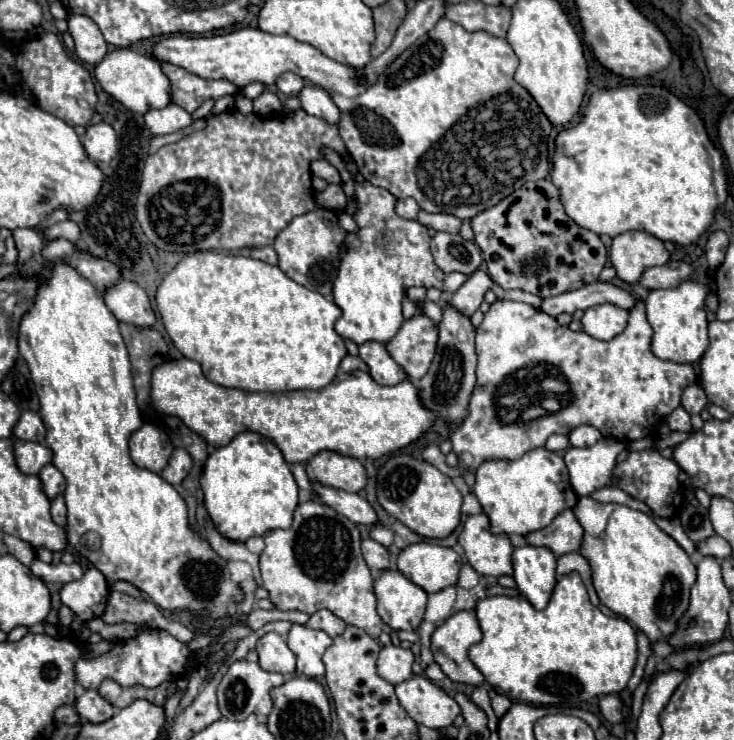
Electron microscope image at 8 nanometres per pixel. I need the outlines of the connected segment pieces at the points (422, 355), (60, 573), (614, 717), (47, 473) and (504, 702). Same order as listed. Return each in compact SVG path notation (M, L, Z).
M416 314L402 324L398 334L386 344L390 356L402 366L410 380L420 380L436 354L438 328L424 314Z
M38 558L32 562L30 570L34 576L38 576L45 583L66 584L78 580L84 574L78 564L44 564Z
M608 694L608 696L602 696L600 702L600 712L602 716L610 722L610 724L616 724L616 722L622 722L622 700L618 694Z
M46 464L42 470L40 470L40 480L42 480L42 486L44 486L44 492L46 496L52 500L56 494L62 494L64 488L66 488L66 480L62 476L62 472L54 466L54 464Z
M498 694L498 696L492 698L492 708L494 708L494 712L496 712L498 718L500 718L510 706L512 706L512 700L510 700L506 694Z

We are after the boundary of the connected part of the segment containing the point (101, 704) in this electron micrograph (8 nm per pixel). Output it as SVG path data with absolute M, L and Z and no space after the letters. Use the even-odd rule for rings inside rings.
M86 690L78 700L76 700L76 712L80 714L80 718L92 722L92 724L100 724L106 722L114 716L114 708L108 700L104 700L96 690Z

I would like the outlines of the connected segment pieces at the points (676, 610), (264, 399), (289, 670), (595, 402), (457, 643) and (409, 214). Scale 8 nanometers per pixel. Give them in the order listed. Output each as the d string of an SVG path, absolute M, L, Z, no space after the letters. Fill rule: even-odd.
M580 496L572 508L584 528L580 554L592 566L592 580L600 602L614 614L630 620L654 644L668 640L690 604L696 566L674 538L662 532L654 518L622 504L600 504Z
M188 358L166 360L154 366L152 380L150 380L150 406L152 410L162 412L166 416L178 416L192 432L200 434L212 446L226 446L234 436L246 430L258 432L274 440L274 444L280 448L288 464L308 462L312 456L316 456L322 450L332 450L352 458L380 458L420 438L422 432L436 418L436 414L420 406L420 400L412 382L400 382L400 386L380 386L370 378L370 374L356 370L352 374L338 372L336 378L320 390L244 392L244 390L224 388L224 386L208 382L200 370L200 364Z
M276 632L264 634L256 644L256 652L260 656L258 664L262 666L262 670L278 672L278 674L284 674L284 676L294 676L296 656L288 648L286 640L280 634L276 634Z
M496 300L476 330L478 382L470 398L470 414L452 434L452 446L460 460L458 466L462 470L476 470L488 460L516 460L528 450L544 446L550 434L568 434L582 424L594 426L604 438L618 438L620 442L652 436L664 418L680 406L682 390L696 382L696 376L692 364L656 358L650 352L650 338L652 326L646 320L644 300L632 306L624 332L608 342L596 340L586 332L572 332L530 304Z
M466 610L456 612L440 628L436 628L436 632L432 634L432 654L434 654L434 660L440 664L442 672L450 680L462 682L462 684L470 684L470 686L480 686L484 682L484 676L472 664L472 660L468 658L470 646L478 644L480 640L482 640L482 630L480 630L480 624L476 620L476 614L472 610L470 612L466 612Z
M404 198L404 200L398 200L398 202L396 202L396 214L402 216L402 218L412 220L412 218L416 218L418 210L420 210L420 208L418 208L418 204L416 204L412 198Z

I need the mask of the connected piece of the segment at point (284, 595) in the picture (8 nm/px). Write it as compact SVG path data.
M302 502L294 510L294 522L286 530L272 530L264 536L266 548L260 554L260 572L264 588L270 592L270 600L278 610L298 610L314 614L322 608L334 612L346 624L362 628L368 636L378 638L382 630L382 618L376 612L376 594L374 594L374 576L362 558L362 538L360 530L346 516L338 514L322 502Z

